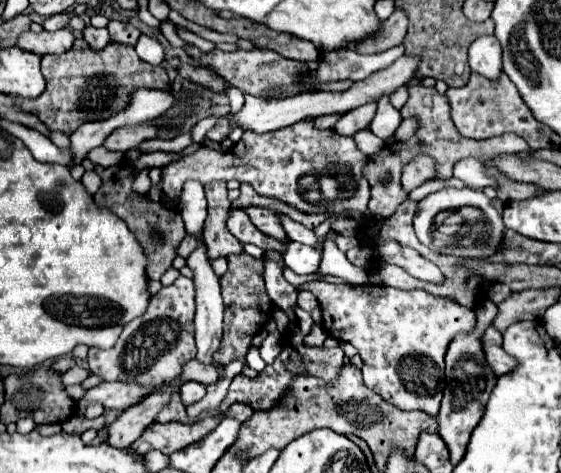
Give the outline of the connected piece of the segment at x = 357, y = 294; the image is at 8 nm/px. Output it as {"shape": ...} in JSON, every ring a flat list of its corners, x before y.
{"shape":[[309,280,297,290,309,290,315,294,323,308,323,328,337,340,349,342,359,350,363,358,363,380,365,386,381,394,387,402,401,410,423,410,437,416,439,402,445,388,445,352,449,340,459,332,473,332,475,312,449,300,447,296,433,296,425,290,399,290,375,284,351,286,351,284,329,284,323,280]]}

